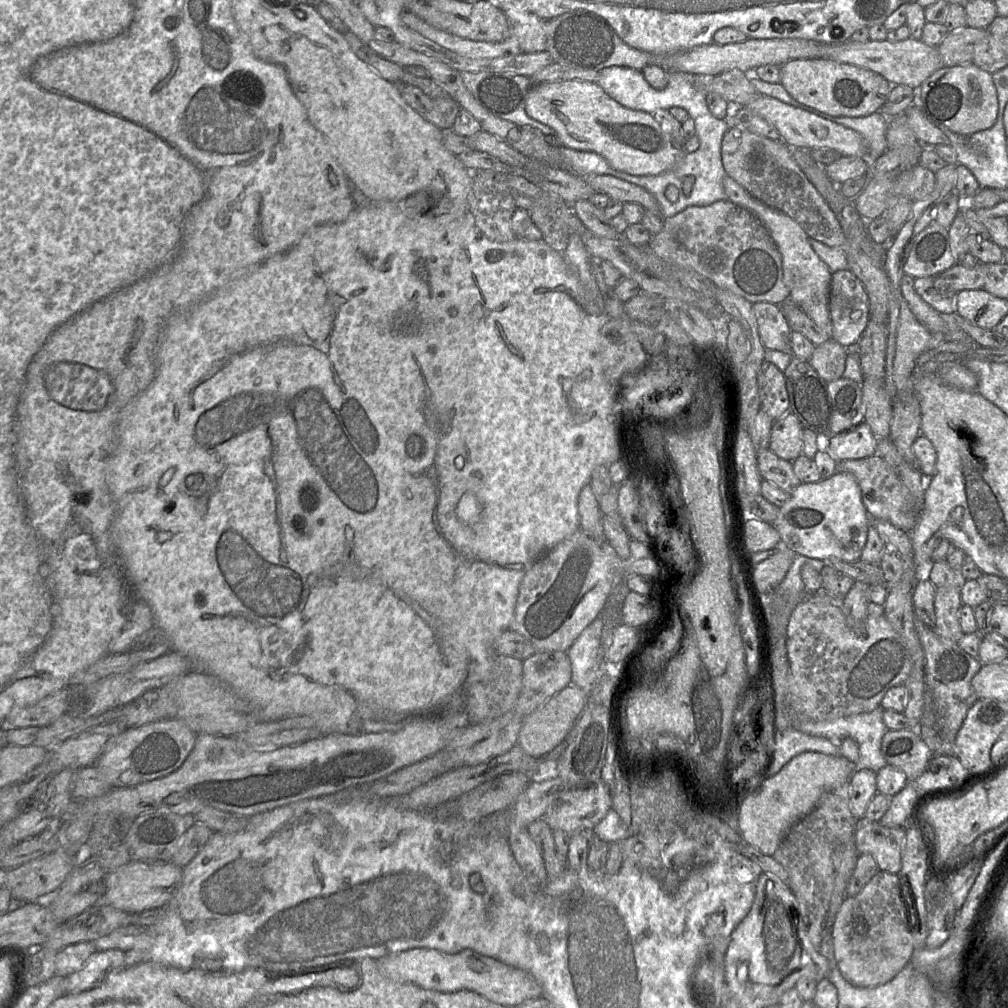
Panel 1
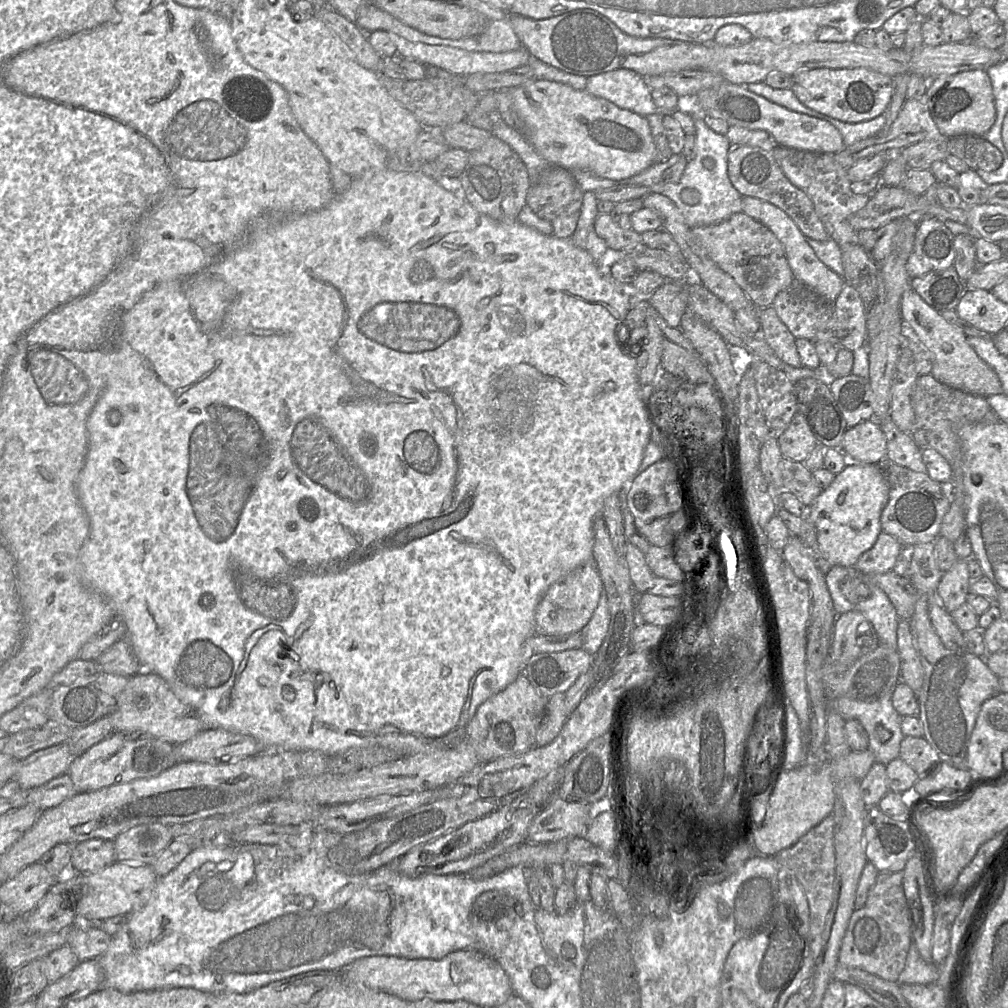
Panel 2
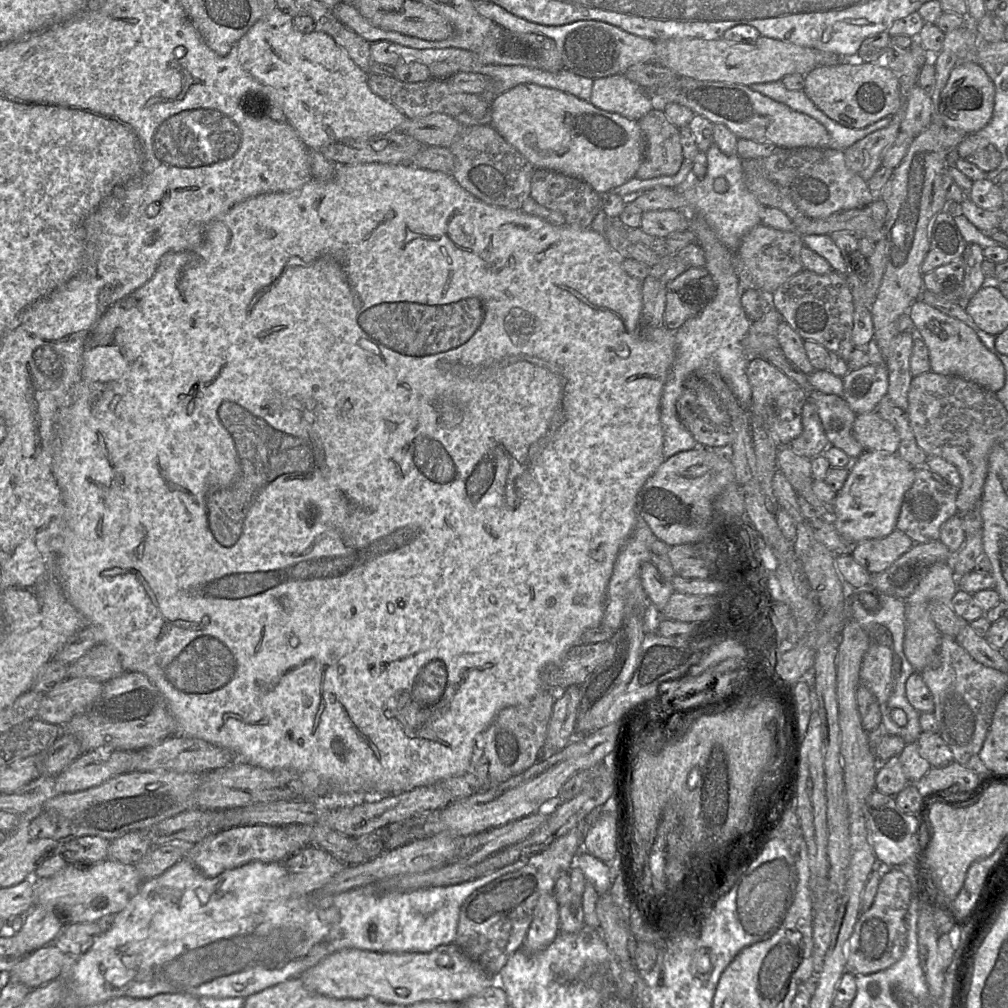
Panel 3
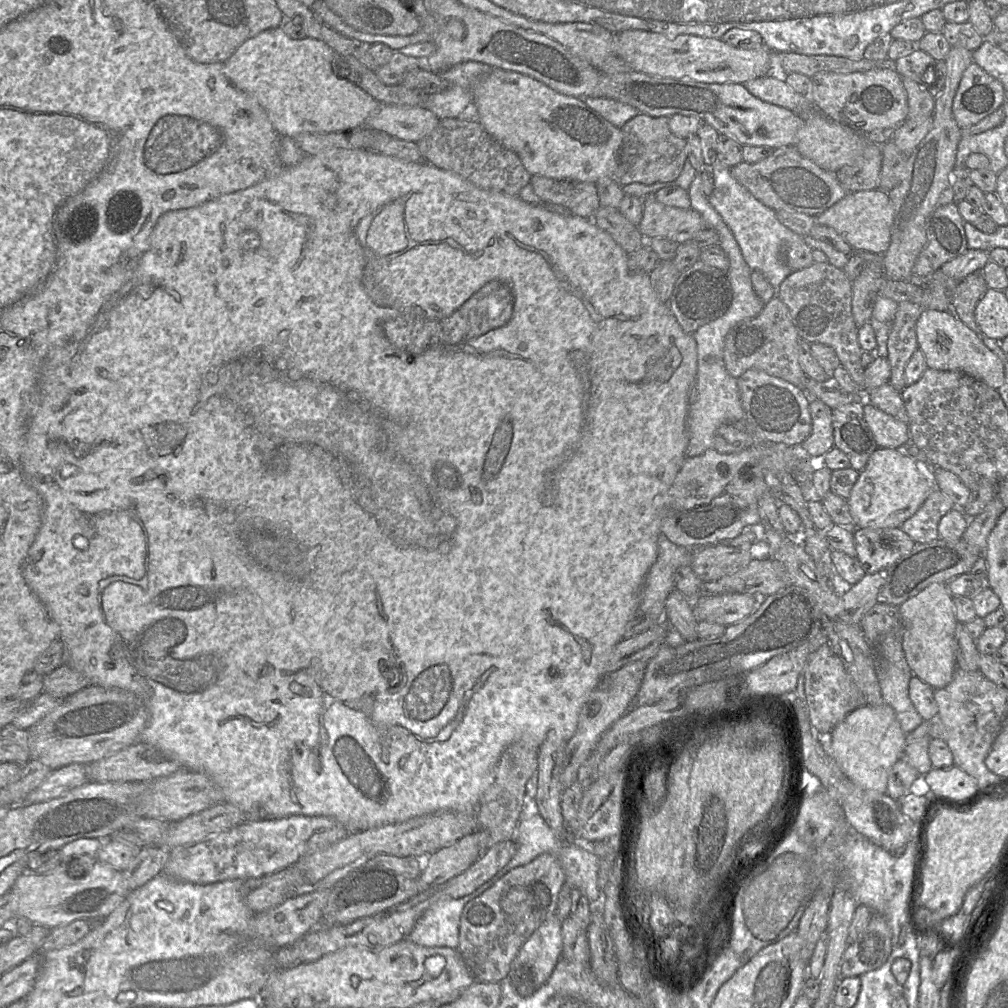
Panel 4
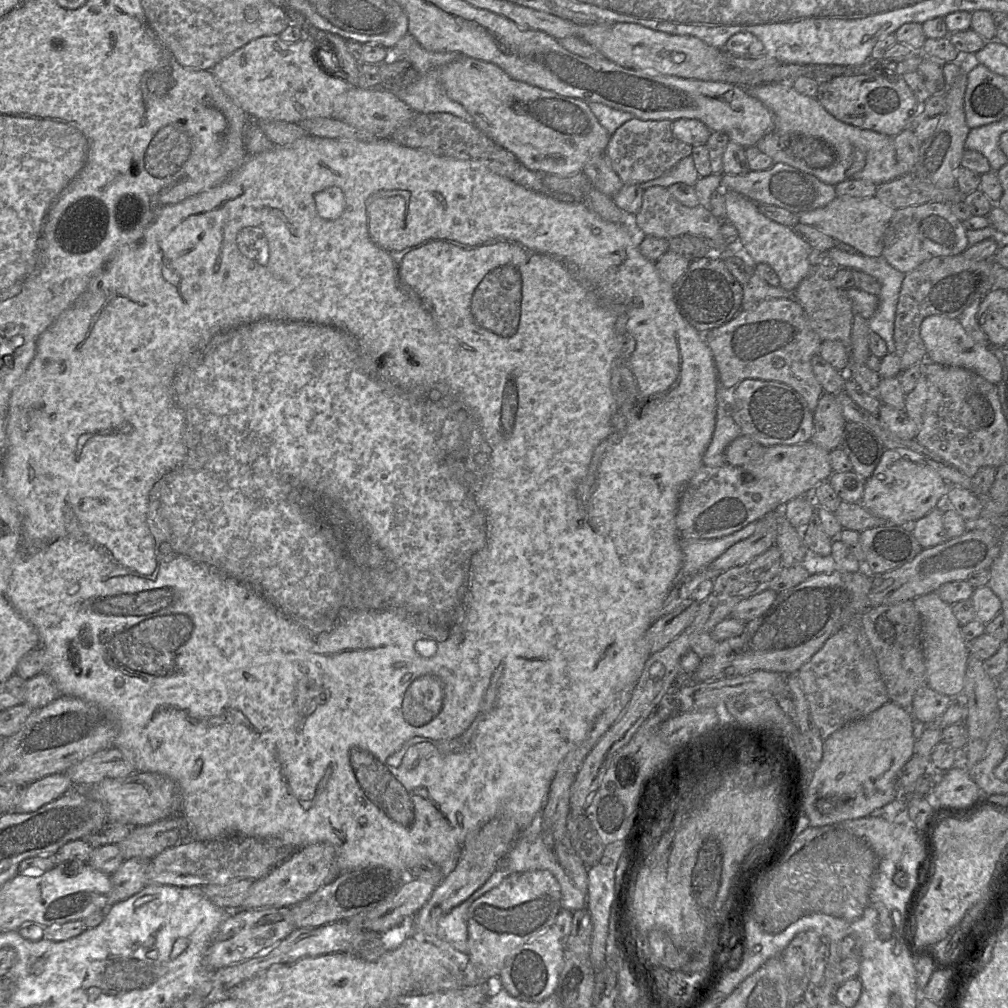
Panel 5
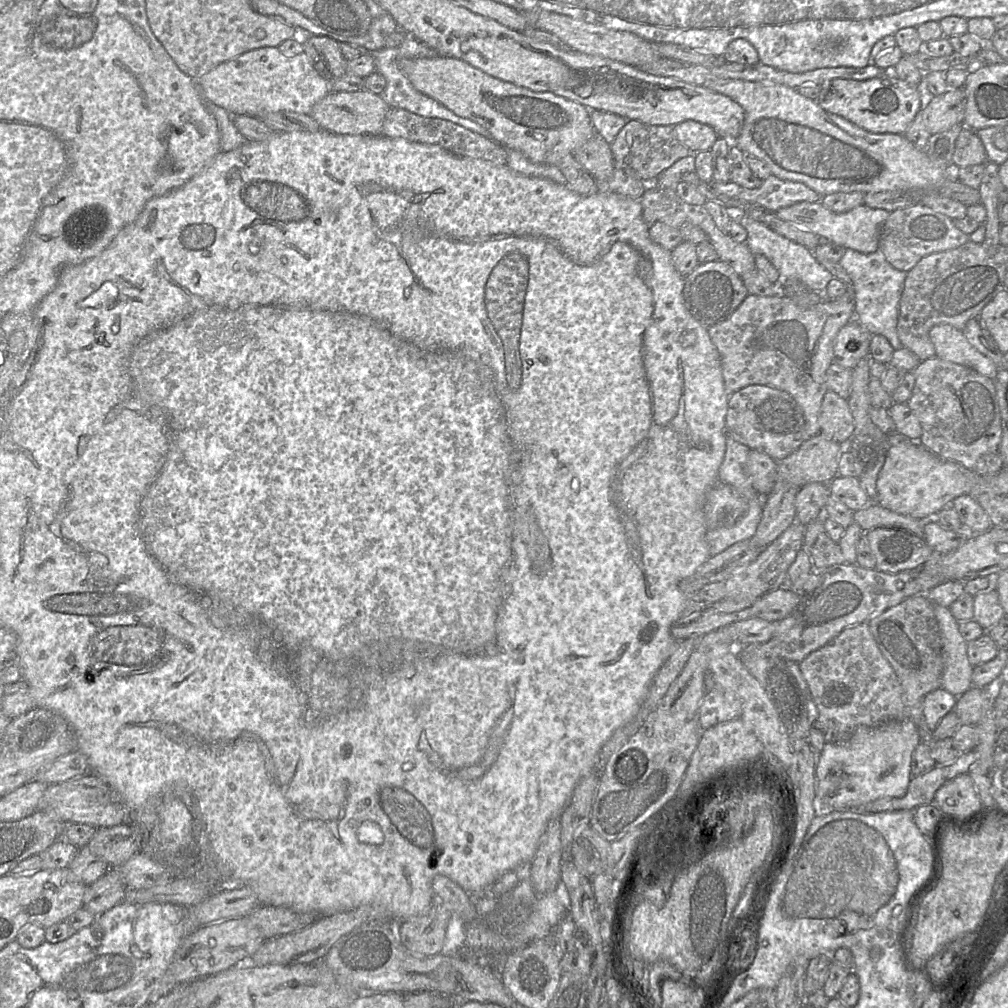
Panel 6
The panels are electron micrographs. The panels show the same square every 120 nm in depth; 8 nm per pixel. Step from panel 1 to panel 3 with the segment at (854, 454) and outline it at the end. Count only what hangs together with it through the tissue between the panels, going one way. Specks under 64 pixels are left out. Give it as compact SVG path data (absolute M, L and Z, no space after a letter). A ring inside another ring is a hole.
M876 411L856 416L853 435L864 451L897 453L900 443L896 429Z

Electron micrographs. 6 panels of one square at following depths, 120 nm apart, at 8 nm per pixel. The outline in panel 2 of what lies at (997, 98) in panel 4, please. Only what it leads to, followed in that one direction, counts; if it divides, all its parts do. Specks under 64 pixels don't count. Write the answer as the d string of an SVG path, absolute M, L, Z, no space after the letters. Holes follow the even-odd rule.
M983 69L967 70L928 80L924 101L940 133L946 138L962 135L983 136L995 122L996 108L992 83Z

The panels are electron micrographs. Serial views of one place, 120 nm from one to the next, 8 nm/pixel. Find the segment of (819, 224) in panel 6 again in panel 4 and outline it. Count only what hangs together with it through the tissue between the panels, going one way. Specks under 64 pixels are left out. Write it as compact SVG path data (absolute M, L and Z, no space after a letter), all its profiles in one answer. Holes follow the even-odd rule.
M880 189L848 193L816 218L817 224L833 228L855 251L883 255L889 247L894 210L887 192Z

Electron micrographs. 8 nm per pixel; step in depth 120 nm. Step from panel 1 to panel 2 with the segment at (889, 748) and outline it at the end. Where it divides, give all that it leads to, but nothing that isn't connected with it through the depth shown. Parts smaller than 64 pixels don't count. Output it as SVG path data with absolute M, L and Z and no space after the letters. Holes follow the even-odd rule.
M905 736L900 744L899 758L919 777L934 776L942 760L924 737Z

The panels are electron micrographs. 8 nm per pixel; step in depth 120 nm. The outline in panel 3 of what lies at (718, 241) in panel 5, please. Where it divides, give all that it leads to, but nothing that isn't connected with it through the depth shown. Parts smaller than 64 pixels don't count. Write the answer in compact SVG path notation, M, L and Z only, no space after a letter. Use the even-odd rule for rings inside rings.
M650 210L642 213L640 229L646 234L666 238L673 232L689 229L689 216L682 210Z

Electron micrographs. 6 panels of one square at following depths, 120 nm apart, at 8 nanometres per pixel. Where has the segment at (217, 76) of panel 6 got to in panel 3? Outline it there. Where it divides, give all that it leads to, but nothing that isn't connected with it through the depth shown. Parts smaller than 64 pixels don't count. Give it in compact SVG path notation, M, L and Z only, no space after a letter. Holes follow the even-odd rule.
M276 7L276 9L262 17L249 29L249 31L238 41L234 51L241 68L273 92L277 98L277 103L280 105L289 124L295 129L308 148L320 151L323 146L327 146L336 141L369 138L375 135L389 133L393 130L400 130L399 128L408 118L396 106L372 92L367 83L367 71L359 68L328 34L315 30L310 33L300 33L295 31L292 27L291 18L290 15L285 14Z

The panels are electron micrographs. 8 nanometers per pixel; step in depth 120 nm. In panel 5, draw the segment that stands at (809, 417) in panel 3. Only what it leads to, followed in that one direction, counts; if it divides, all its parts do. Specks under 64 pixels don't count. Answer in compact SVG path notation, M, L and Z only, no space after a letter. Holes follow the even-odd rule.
M824 392L813 411L814 431L810 441L830 452L840 447L846 419L835 395Z

